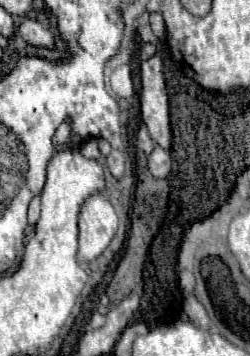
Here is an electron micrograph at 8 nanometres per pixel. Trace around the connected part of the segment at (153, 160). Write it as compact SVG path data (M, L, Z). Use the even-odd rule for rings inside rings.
M154 146L154 152L148 156L148 168L150 168L154 178L166 178L170 174L170 168L172 168L170 152L160 148L160 146Z

